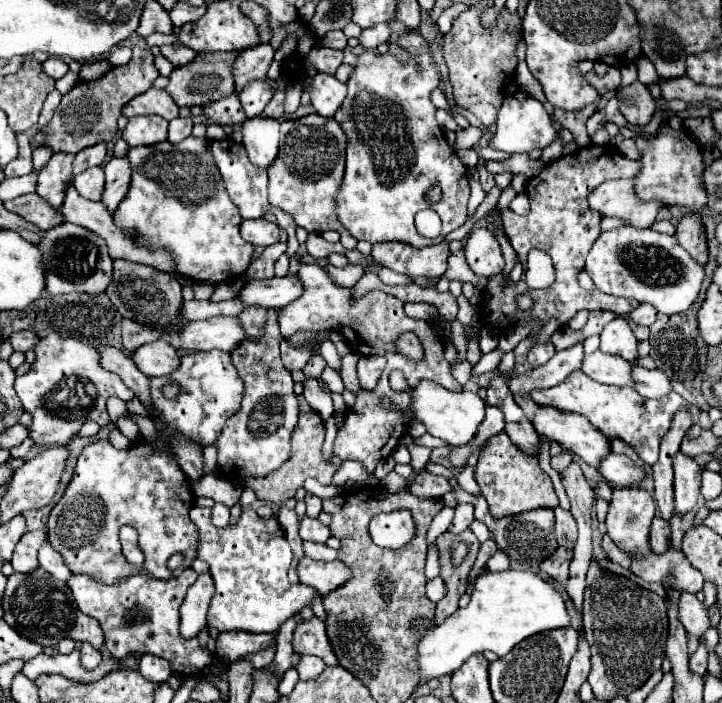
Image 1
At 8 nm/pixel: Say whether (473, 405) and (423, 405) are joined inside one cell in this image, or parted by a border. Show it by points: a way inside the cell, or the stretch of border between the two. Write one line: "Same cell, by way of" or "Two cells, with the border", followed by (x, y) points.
Same cell, by way of (448, 399)

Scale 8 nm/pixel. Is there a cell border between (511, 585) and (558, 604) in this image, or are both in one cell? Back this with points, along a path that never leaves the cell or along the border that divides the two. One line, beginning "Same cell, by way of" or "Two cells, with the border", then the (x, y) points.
Same cell, by way of (535, 600)

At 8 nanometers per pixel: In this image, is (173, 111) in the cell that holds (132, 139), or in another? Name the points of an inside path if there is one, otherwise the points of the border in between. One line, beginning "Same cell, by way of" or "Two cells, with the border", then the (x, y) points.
Two cells, with the border (129, 119), (133, 119), (134, 117), (139, 116), (157, 115), (161, 116), (162, 119), (168, 121)

